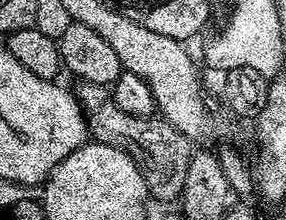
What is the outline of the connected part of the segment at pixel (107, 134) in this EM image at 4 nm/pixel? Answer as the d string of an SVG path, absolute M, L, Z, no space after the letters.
M83 80L76 86L75 95L89 124L90 137L98 144L115 146L129 155L139 166L139 174L143 174L143 182L154 201L176 201L183 190L183 178L187 178L191 141L163 118L133 117L119 110L112 91L104 84Z

